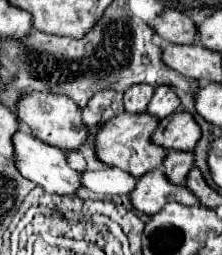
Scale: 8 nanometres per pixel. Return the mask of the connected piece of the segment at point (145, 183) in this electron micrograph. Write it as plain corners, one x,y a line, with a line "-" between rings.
153,170
141,176
135,190
131,192
131,202
135,210
147,216
157,214
169,200
177,200
179,204
187,206
199,204
199,198
187,186
171,184
163,170

